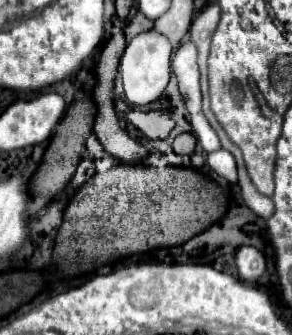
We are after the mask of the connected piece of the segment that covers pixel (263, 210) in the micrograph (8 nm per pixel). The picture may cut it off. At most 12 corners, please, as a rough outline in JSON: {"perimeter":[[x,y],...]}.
{"perimeter":[[232,144],[222,146],[234,156],[238,184],[244,204],[260,218],[272,214],[272,200],[256,194],[244,166],[240,150]]}

